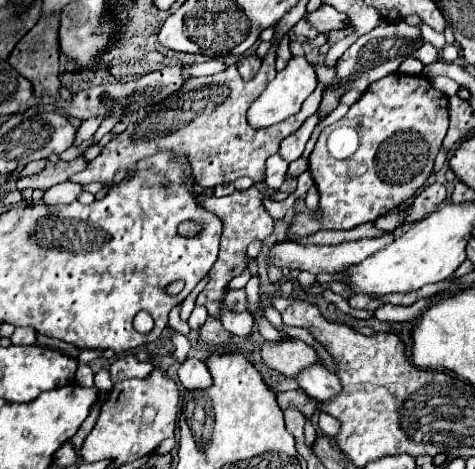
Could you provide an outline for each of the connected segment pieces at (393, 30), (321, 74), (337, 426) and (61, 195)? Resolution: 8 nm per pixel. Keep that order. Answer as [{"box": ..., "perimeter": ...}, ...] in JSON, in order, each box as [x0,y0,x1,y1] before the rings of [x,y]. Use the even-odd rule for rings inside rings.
[{"box":[327,21,439,103],"perimeter":[[[381,21],[379,27],[375,27],[373,31],[369,31],[367,35],[359,37],[345,53],[343,57],[339,59],[337,63],[337,79],[335,83],[327,89],[327,97],[331,103],[337,101],[337,97],[343,93],[343,89],[349,89],[349,87],[355,87],[355,89],[361,89],[365,91],[373,81],[389,75],[389,73],[395,73],[401,65],[403,59],[407,57],[415,57],[419,59],[423,65],[431,65],[431,63],[437,63],[439,61],[439,49],[435,49],[431,43],[423,41],[419,37],[419,31],[407,23],[401,23],[401,21]]]},{"box":[314,66,336,90],"perimeter":[[[325,66],[314,67],[317,78],[324,84],[325,90],[334,80],[336,75],[336,68],[328,68]]]},{"box":[319,413,341,437],"perimeter":[[[321,413],[319,415],[319,431],[325,433],[325,435],[329,435],[329,437],[335,437],[341,431],[341,421],[335,419],[329,413]]]},{"box":[43,181,83,205],"perimeter":[[[71,181],[59,183],[59,185],[51,187],[51,189],[43,195],[43,201],[49,203],[49,205],[55,205],[55,203],[71,203],[71,201],[75,201],[75,199],[79,197],[81,191],[83,191],[81,185],[75,185],[75,183],[71,183]]]}]

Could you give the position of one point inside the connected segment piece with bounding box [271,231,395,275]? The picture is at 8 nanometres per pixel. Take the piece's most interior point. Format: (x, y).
(316, 259)

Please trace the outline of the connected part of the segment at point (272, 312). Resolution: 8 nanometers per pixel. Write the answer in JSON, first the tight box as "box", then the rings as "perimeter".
{"box":[265,307,290,339],"perimeter":[[[267,307],[265,309],[265,317],[280,332],[283,339],[290,339],[290,337],[281,329],[283,322],[280,312],[273,307]]]}

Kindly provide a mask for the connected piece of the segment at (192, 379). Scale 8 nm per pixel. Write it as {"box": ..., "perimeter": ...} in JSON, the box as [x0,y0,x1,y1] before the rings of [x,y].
{"box":[179,359,213,391],"perimeter":[[[185,359],[179,367],[179,381],[183,383],[183,387],[187,391],[195,391],[195,389],[209,389],[209,385],[213,385],[211,373],[207,369],[205,363],[201,363],[199,359]]]}

